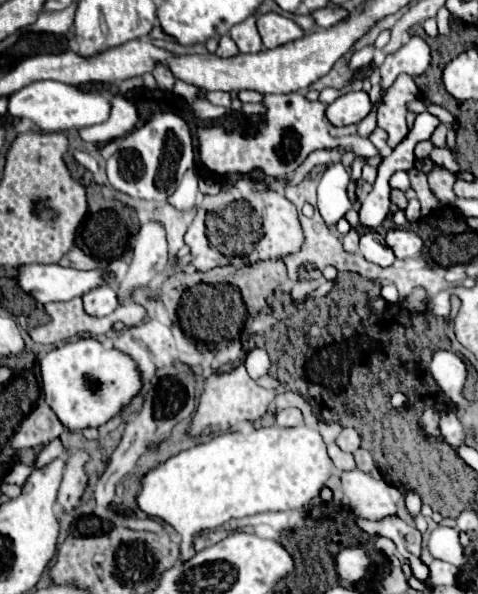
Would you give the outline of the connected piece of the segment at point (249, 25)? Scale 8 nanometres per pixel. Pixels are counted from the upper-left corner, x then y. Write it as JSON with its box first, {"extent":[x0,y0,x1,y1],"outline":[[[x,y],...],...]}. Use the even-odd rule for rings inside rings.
{"extent":[229,16,261,54],"outline":[[[249,16],[239,26],[233,26],[231,32],[229,32],[229,36],[239,46],[241,54],[251,54],[251,52],[261,50],[261,36],[257,32],[255,22],[257,22],[257,16]]]}

